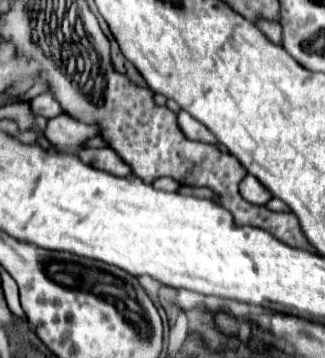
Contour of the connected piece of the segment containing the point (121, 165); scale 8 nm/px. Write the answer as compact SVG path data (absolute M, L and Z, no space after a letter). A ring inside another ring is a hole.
M84 148L80 150L78 158L94 168L102 168L114 176L128 176L132 174L130 166L112 150L112 148Z

